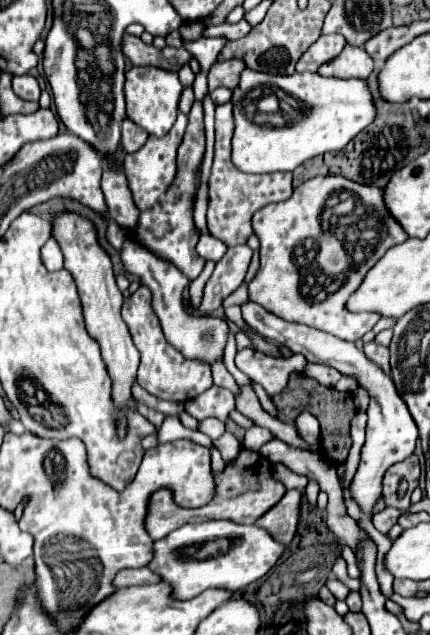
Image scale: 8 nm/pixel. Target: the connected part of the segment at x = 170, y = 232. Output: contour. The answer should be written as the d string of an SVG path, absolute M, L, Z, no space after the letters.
M201 100L193 102L187 118L189 118L189 124L187 124L183 142L179 144L179 150L177 150L177 176L175 176L173 184L167 188L167 192L163 194L163 198L159 200L159 210L153 210L153 208L141 210L137 226L131 230L125 230L121 224L111 220L109 228L107 228L107 240L117 250L121 250L127 240L139 242L143 248L147 248L161 260L175 264L189 280L193 280L205 268L205 258L201 258L195 250L201 232L193 222L193 198L195 198L195 190L197 190L197 172L199 172L203 156L205 156L205 128L203 128Z

